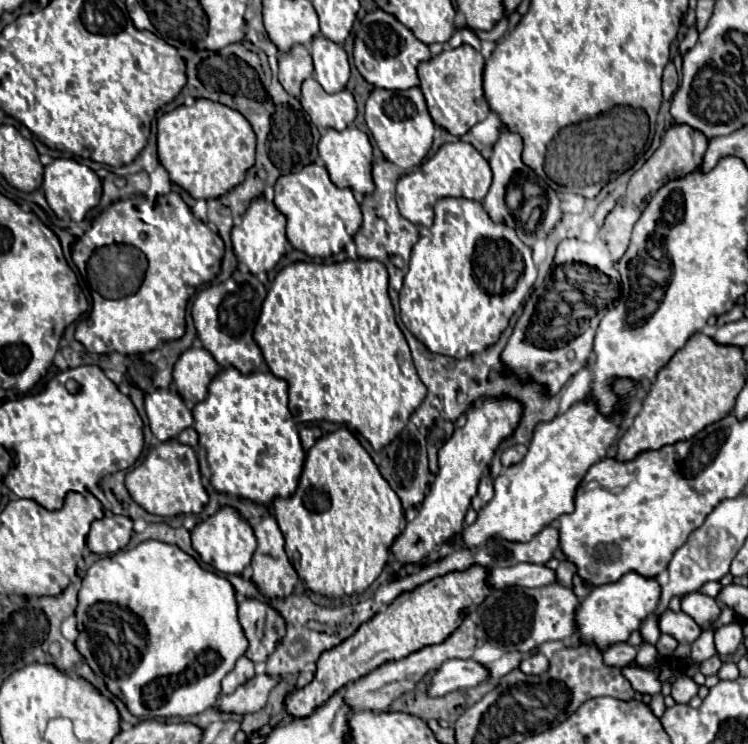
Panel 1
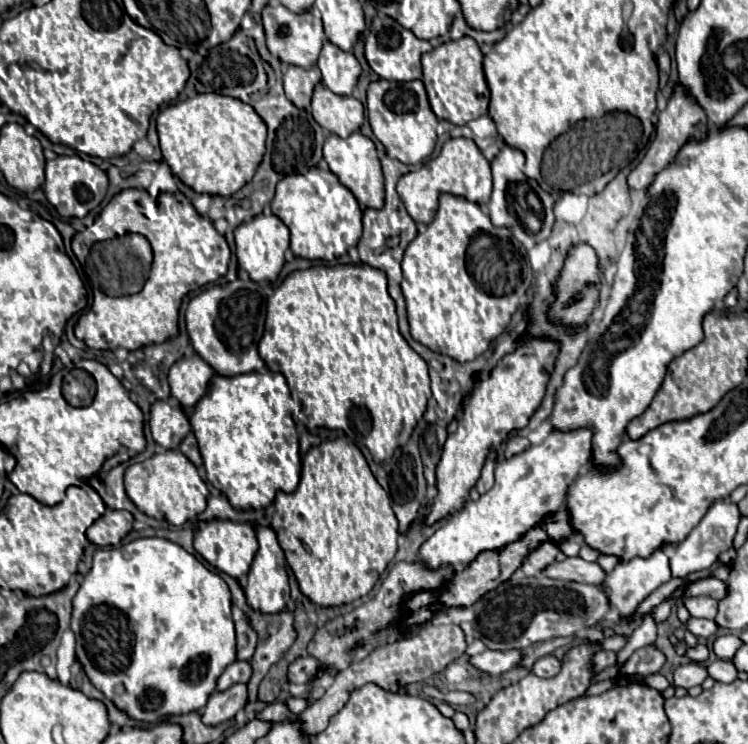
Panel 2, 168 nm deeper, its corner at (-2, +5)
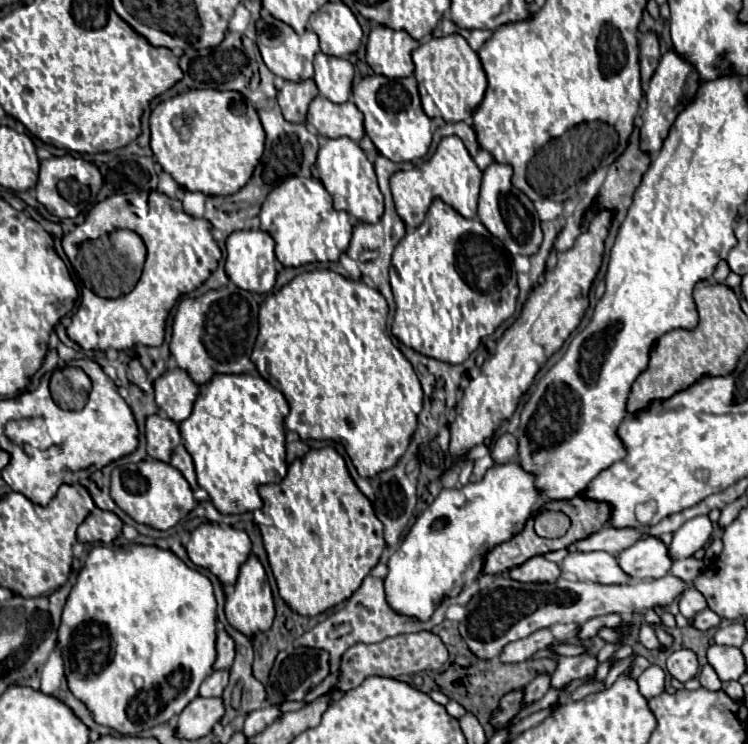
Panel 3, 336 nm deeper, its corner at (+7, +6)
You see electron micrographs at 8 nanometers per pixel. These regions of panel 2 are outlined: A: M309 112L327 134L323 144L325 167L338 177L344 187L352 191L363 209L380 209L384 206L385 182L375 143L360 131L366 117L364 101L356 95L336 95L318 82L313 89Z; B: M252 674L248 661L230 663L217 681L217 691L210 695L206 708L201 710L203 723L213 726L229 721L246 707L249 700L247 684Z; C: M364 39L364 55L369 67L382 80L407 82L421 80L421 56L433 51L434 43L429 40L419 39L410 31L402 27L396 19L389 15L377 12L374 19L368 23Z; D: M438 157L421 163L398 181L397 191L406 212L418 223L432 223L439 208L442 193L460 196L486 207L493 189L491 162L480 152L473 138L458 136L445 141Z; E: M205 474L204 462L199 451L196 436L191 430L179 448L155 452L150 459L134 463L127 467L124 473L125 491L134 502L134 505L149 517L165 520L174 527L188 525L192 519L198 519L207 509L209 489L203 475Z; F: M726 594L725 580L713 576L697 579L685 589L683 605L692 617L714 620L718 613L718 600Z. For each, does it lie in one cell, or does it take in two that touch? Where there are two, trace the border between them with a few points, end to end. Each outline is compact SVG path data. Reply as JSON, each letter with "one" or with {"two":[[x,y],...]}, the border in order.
{"A":{"two":[[359,130],[353,130],[346,136],[341,136],[334,132],[326,133]]},"B":{"two":[[246,684],[238,682],[223,690],[217,690]]},"C":"one","D":"one","E":{"two":[[179,448],[191,462],[202,476]]},"F":{"two":[[685,597],[689,595],[707,595],[717,600]]}}

